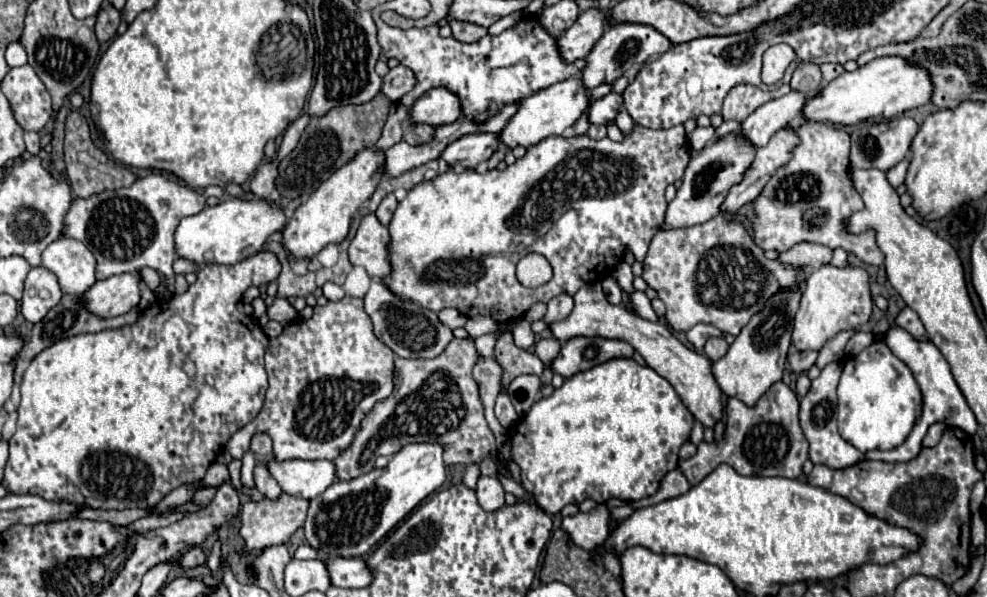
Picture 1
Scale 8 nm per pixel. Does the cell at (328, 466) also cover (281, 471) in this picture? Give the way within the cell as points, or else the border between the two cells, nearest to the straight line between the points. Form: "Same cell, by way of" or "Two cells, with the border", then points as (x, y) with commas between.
Same cell, by way of (279, 475)

